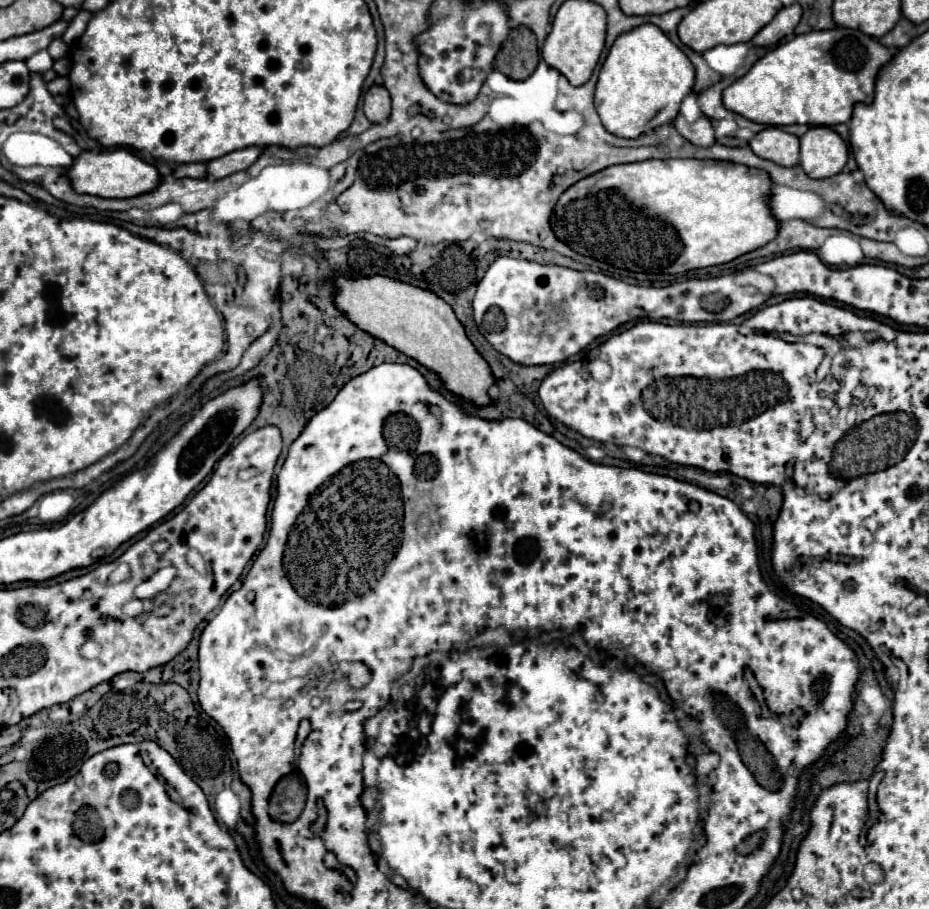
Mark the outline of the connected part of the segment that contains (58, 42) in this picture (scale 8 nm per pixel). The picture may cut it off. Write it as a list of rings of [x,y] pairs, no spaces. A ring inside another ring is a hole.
[[[54,39],[54,41],[48,45],[48,53],[52,55],[52,59],[64,57],[66,51],[68,51],[68,45],[66,45],[62,39]]]

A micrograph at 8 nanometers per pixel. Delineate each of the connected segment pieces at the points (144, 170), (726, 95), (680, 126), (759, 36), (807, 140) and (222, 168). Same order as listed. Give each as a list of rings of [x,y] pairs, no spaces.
[[[114,149],[114,151],[100,151],[100,153],[86,151],[80,157],[76,157],[76,165],[72,165],[68,177],[76,193],[88,193],[88,195],[110,197],[110,199],[126,199],[126,197],[138,197],[150,193],[162,181],[154,165],[138,159],[128,149]]]
[[[858,29],[810,31],[760,57],[744,77],[722,91],[722,101],[728,111],[762,125],[848,123],[856,103],[872,103],[876,73],[890,59],[892,55],[884,45]]]
[[[678,115],[672,121],[672,125],[684,139],[688,139],[694,145],[710,147],[714,143],[714,129],[706,117],[700,117],[694,123],[686,123],[686,119],[682,115]]]
[[[794,3],[790,7],[782,7],[776,13],[776,17],[760,33],[756,33],[756,37],[750,43],[760,45],[760,47],[776,45],[780,39],[794,33],[794,27],[798,25],[800,17],[802,17],[802,7],[798,3]]]
[[[810,127],[800,137],[800,165],[812,179],[826,179],[842,171],[848,147],[832,127]]]
[[[246,147],[240,151],[232,151],[228,155],[222,155],[218,159],[212,159],[208,163],[208,177],[222,179],[222,177],[228,177],[236,171],[244,171],[258,159],[260,153],[262,153],[260,147]]]

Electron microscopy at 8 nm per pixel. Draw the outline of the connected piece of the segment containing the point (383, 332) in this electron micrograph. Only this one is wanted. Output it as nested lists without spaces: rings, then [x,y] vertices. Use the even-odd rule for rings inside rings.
[[[334,275],[332,283],[336,287],[336,309],[340,309],[356,327],[434,371],[442,379],[444,387],[456,397],[472,401],[478,407],[492,403],[488,389],[496,379],[490,365],[466,337],[466,331],[456,319],[452,307],[436,293],[384,275],[360,279]]]

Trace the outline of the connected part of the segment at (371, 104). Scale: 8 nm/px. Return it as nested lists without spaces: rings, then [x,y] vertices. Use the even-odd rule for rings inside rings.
[[[372,85],[366,91],[364,113],[372,123],[382,123],[390,117],[390,93],[384,85]]]

